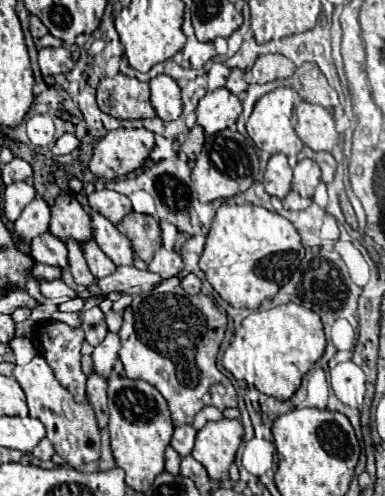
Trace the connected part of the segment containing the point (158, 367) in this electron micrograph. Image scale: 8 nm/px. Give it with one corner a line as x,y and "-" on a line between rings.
178,278
162,280
150,292
134,296
132,304
124,310
124,322
120,328
120,340
122,340
120,360
124,364
126,376
132,380
146,380
148,384
160,390
160,394
168,402
174,426
192,424
196,412
202,410
204,406
216,406
218,410
236,408
234,386
216,368
216,356
218,356
220,342
224,338
224,330
226,330
226,312
218,310
212,298
204,294
196,294
196,296
186,294

